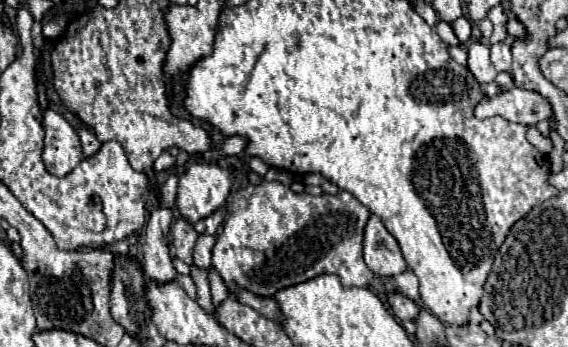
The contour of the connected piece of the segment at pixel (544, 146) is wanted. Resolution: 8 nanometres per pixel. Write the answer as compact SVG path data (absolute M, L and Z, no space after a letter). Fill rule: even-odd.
M528 126L528 130L526 130L526 138L530 138L532 146L534 146L536 150L540 150L542 154L548 154L548 152L550 152L550 148L552 148L550 140L548 140L548 138L544 138L544 136L536 130L536 126Z

